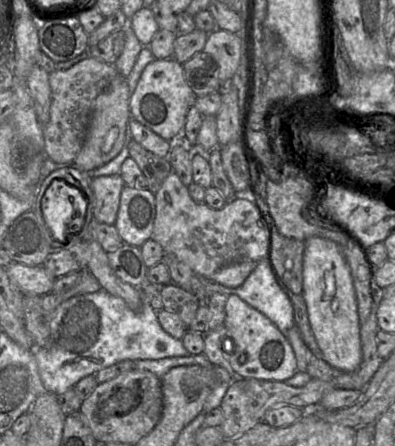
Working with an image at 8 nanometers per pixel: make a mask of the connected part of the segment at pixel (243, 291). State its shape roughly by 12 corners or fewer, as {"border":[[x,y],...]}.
{"border":[[264,258],[236,288],[205,279],[204,294],[236,294],[286,336],[293,305]]}

